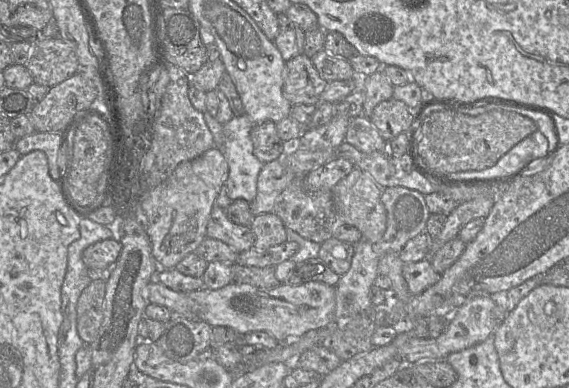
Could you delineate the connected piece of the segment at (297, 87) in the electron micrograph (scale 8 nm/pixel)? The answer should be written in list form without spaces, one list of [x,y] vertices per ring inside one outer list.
[[[304,53],[286,62],[283,95],[292,105],[317,105],[327,83]]]

